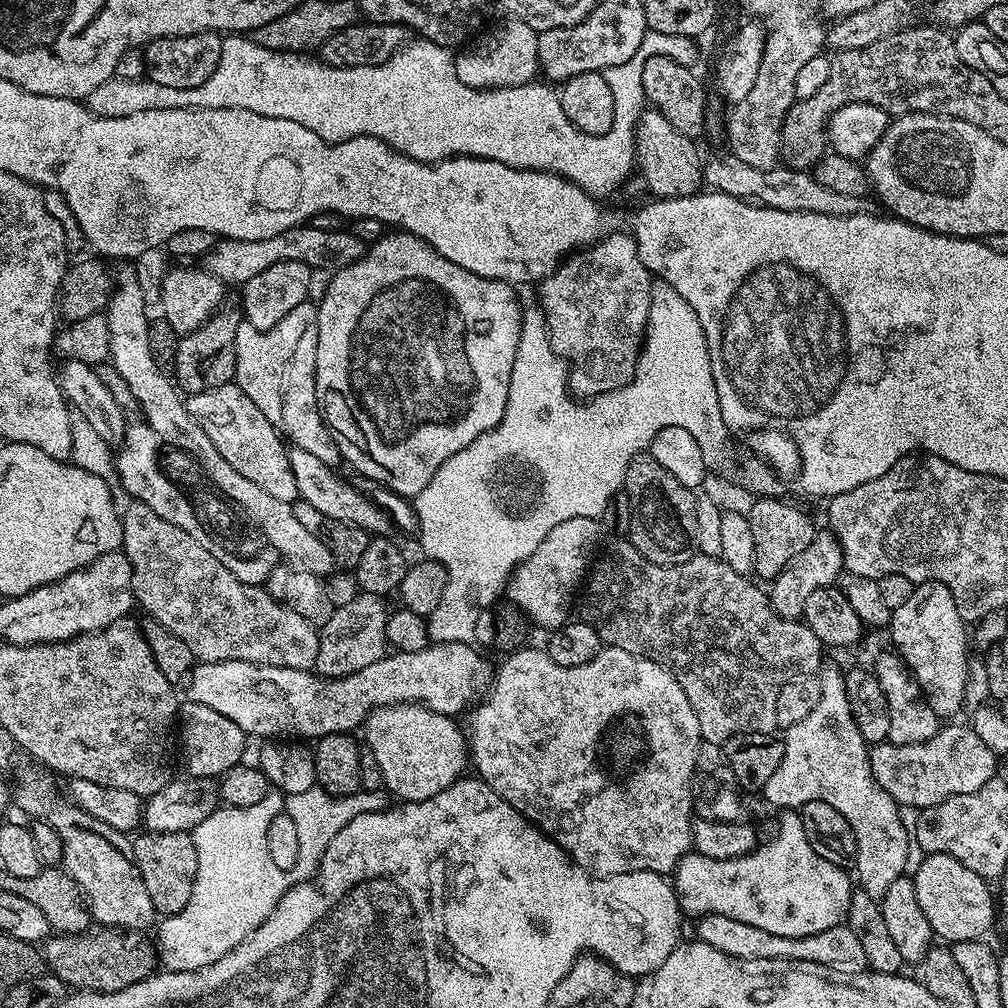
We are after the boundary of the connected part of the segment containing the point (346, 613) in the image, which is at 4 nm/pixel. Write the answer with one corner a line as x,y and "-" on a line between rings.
360,592
356,597
342,605
339,603
333,609
330,621
319,629
318,658
314,669
317,675
323,676
324,679
346,677
370,666
387,653
385,630
390,610
385,603
387,601
383,597

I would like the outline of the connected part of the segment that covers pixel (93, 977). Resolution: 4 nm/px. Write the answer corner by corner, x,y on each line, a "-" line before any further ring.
100,930
100,933
87,932
81,934
56,934
45,941
44,960
49,964
49,971
63,983
74,990
116,993
128,986
142,981
155,971
158,964
158,954
155,945
145,939
143,933
126,930

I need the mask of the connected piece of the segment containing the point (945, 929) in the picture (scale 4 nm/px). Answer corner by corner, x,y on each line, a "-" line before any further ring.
926,854
922,859
924,859
918,866
916,872
913,873
913,880
915,882
915,890
917,891
917,897
918,902
921,903
921,909
922,914
925,915
926,920
929,922
932,933
935,937
944,938
943,940
945,943
953,944
958,941
972,941
972,940
979,940
983,939
988,933
986,933
992,926
992,924
995,925
996,922
996,900
992,891
992,894
989,890
991,888
989,886
989,883
982,879
982,877
976,873
974,873
972,870
970,870
969,867
966,867
962,865
962,862
958,862
956,858
954,858
952,855
946,855
946,854

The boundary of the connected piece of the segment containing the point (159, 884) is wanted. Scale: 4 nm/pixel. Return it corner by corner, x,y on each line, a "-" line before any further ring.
145,831
143,835
137,835
132,840
134,858
142,874
142,882
146,882
150,902
154,902
157,913
172,916
180,912
186,902
190,902
190,890
194,890
194,878
198,870
198,854
194,850
194,842
187,832

